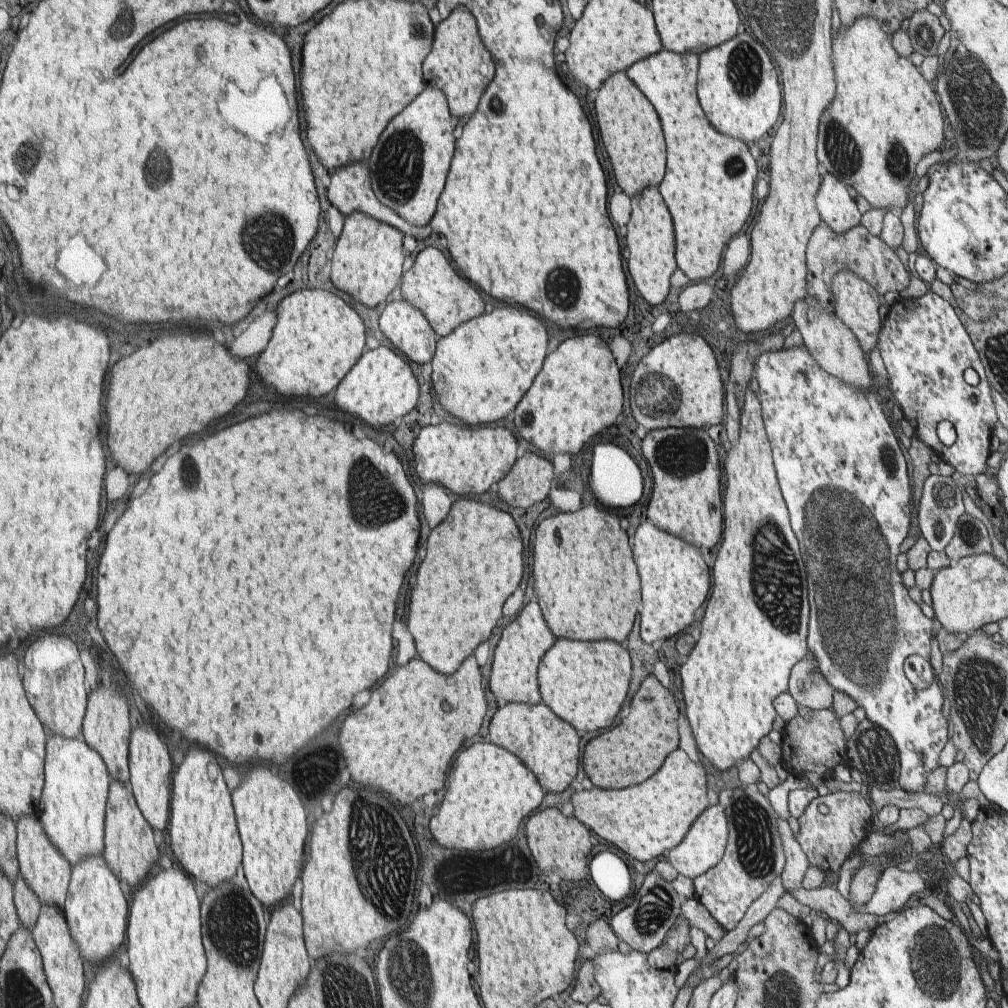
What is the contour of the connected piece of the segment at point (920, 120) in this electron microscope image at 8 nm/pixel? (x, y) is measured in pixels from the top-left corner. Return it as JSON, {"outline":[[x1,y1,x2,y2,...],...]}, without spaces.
{"outline":[[874,16,858,17,850,26,839,28,833,37,833,59,835,60,835,81,837,89,832,102,822,114,820,120,820,134,818,134,817,157,826,167,828,172,832,172,834,176,838,176,840,180,848,187,853,186,857,194,864,196,868,202,874,207,884,208,888,210,889,206,895,206,896,212,900,212,905,204,906,199,910,198,915,186,915,168,916,164,924,158,924,156,934,150,941,150,945,147,944,139,944,118,945,115,941,109,941,103,938,100,937,92,933,84,929,83,909,58,903,57,896,52,894,48,892,36,888,34,881,25,881,22]]}

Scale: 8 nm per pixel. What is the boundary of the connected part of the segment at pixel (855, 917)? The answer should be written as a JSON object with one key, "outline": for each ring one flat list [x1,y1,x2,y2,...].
{"outline":[[802,886,790,894,809,906,814,914,820,914,844,927,851,936,855,936,860,930,872,931,879,925,876,915,860,914,836,887,822,886,809,891]]}

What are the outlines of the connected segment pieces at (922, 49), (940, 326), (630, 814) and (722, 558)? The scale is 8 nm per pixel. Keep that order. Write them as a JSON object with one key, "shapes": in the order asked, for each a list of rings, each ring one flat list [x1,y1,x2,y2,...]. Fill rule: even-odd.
{"shapes":[[[928,10,915,12,910,18,907,31,914,51,925,57,936,54,936,48,932,48,932,46,938,46,940,38,945,33,938,17]],[[928,291,919,298,901,299,889,308,888,315,879,330,877,344,888,372,888,387,892,399,898,404,902,417,914,428,915,434,930,445,933,452,943,461,954,466,958,475,976,476,982,473,987,468,986,460,991,455,990,439,995,426,999,424,999,418,991,397,992,386,986,378,986,371,979,359,978,351,958,318,957,310,933,291],[966,368,972,368,978,373,980,381,977,386,968,384,964,379,963,372],[942,420,948,420,956,430,956,441,950,447,945,446,936,435,936,426]],[[677,749,668,756,661,770,644,783,625,789,592,787,587,791,578,787,571,802,574,816,599,838,646,862,666,855,682,843,690,827,708,808,706,770,700,761,690,760,684,749]],[[749,384,745,391,744,407,739,411,739,438,732,443,732,447,725,453,726,469,726,490,725,492,725,532,722,539,722,546,716,554,713,567,713,591,706,601,706,611,702,618,702,628,700,639,695,642,691,653,684,658,683,665,680,666,678,674,681,676,682,692,686,705,686,716,692,728,693,736,697,742,697,747,706,758,721,771,727,771,732,766,747,759,750,753,758,747,758,742,762,736,766,736,772,730,772,722,776,720,777,709,772,706,776,702,777,696,789,690,789,676,794,665,805,658,808,652,807,632,808,630,808,584,806,584,806,568,804,560,798,550,798,540,790,528,789,510,782,496,777,479,776,464,773,460,773,449,766,432,764,432,764,422,762,422,762,410,760,410,760,400,755,391,755,386]]]}

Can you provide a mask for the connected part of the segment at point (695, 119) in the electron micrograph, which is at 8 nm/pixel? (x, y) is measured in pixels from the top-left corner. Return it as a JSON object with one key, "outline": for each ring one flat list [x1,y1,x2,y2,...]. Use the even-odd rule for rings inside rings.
{"outline":[[663,48,656,55,634,63,627,72,657,109,661,119,668,145,668,162,659,189,672,213,674,228,677,229,678,268,694,283,708,280,720,268,726,242,746,226,752,214,752,192,758,170,745,142,723,135,709,123,696,92,696,70,699,70,699,66,700,56,696,53,678,54]]}

